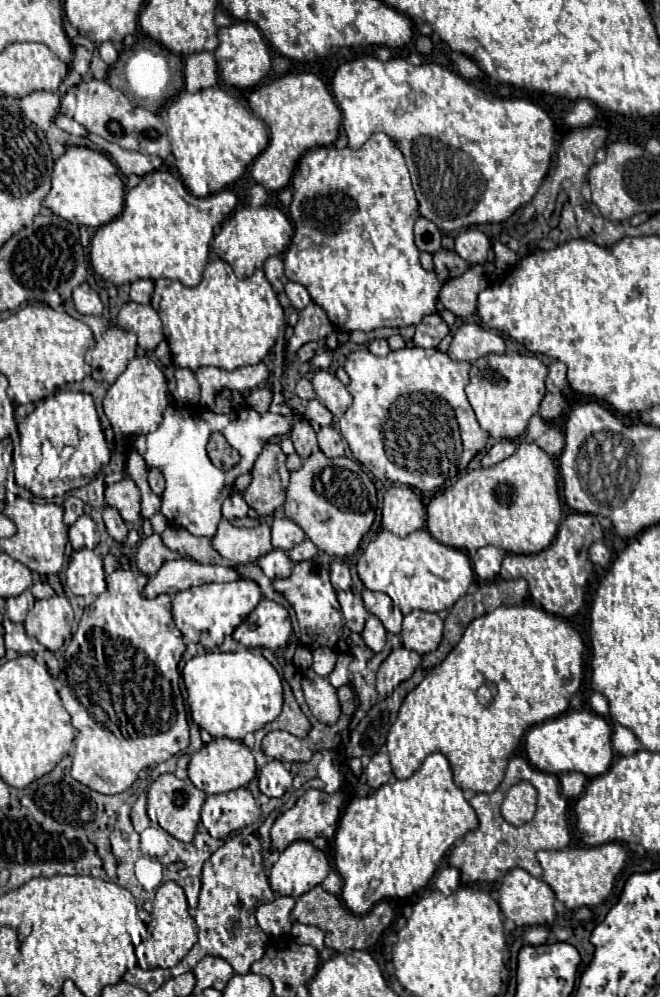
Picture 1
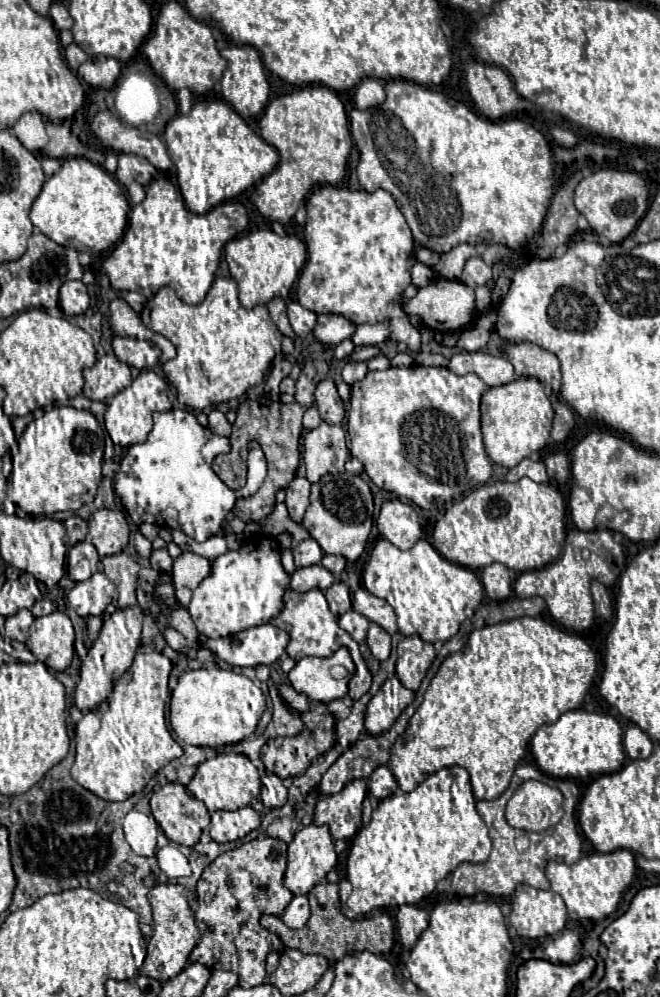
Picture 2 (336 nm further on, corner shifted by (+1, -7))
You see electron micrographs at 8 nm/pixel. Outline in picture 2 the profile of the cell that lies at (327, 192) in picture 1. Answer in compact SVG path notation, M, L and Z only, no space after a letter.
M348 185L316 187L306 199L304 241L308 249L308 259L296 283L296 299L302 307L314 313L338 313L350 319L354 325L388 323L388 341L402 341L414 353L420 349L420 331L412 327L402 301L402 293L412 281L410 269L414 265L414 237L402 211L388 191L352 191Z

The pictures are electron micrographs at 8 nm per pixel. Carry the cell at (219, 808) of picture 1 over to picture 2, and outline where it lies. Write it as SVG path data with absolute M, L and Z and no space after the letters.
M242 807L236 811L216 811L210 821L210 837L216 843L238 841L250 831L260 827L260 815L252 807Z

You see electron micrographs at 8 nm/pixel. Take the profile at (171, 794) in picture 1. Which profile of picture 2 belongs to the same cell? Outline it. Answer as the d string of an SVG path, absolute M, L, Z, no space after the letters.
M168 783L158 789L150 799L150 809L164 835L186 847L194 847L202 829L210 823L204 803L192 797L180 783Z

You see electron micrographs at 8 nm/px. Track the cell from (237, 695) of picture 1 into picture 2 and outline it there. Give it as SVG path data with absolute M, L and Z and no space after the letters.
M202 667L198 671L186 671L178 679L170 701L170 725L188 745L218 747L248 739L256 731L264 709L266 697L252 679L232 669Z

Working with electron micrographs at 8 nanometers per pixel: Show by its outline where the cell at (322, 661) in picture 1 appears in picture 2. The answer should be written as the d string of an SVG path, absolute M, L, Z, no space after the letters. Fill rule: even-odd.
M340 647L330 657L304 657L288 673L292 687L298 693L308 695L312 703L330 703L342 699L348 693L348 679L354 671L352 657L348 649ZM334 667L342 667L346 673L342 677L334 675Z

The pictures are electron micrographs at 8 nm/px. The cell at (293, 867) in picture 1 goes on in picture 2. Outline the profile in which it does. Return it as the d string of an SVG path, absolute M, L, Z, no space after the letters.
M306 825L294 833L294 841L288 845L288 865L284 873L284 887L294 895L306 895L314 885L326 879L326 873L336 865L334 841L326 827Z

